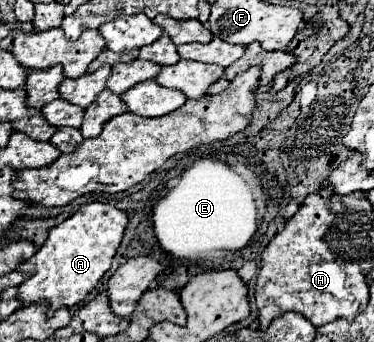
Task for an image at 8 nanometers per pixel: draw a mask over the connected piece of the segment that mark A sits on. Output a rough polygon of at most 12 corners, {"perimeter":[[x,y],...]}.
{"perimeter":[[99,201],[17,267],[23,305],[77,305],[109,271],[127,215]]}

